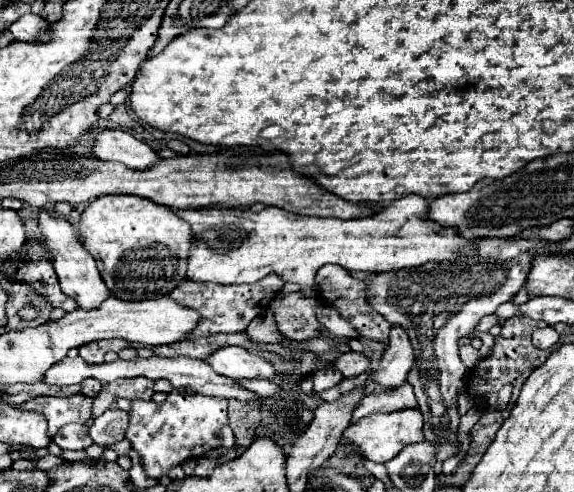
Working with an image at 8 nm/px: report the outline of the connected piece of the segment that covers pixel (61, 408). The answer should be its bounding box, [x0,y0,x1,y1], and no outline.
[23,394,93,436]

